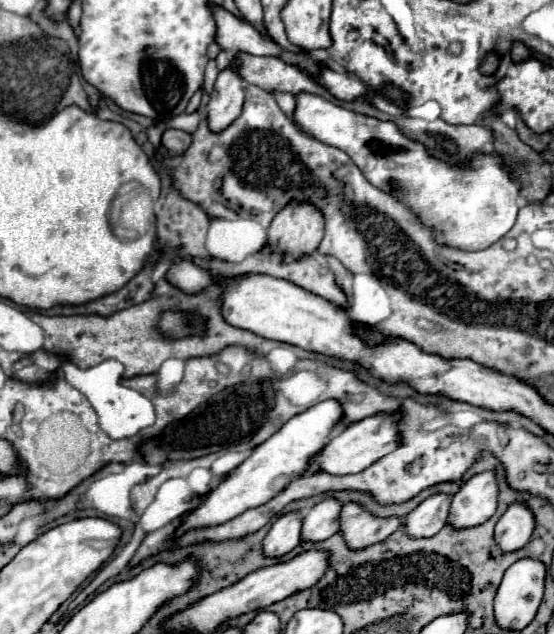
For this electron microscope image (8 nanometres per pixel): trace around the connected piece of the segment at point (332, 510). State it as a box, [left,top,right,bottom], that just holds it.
[302,499,342,543]

